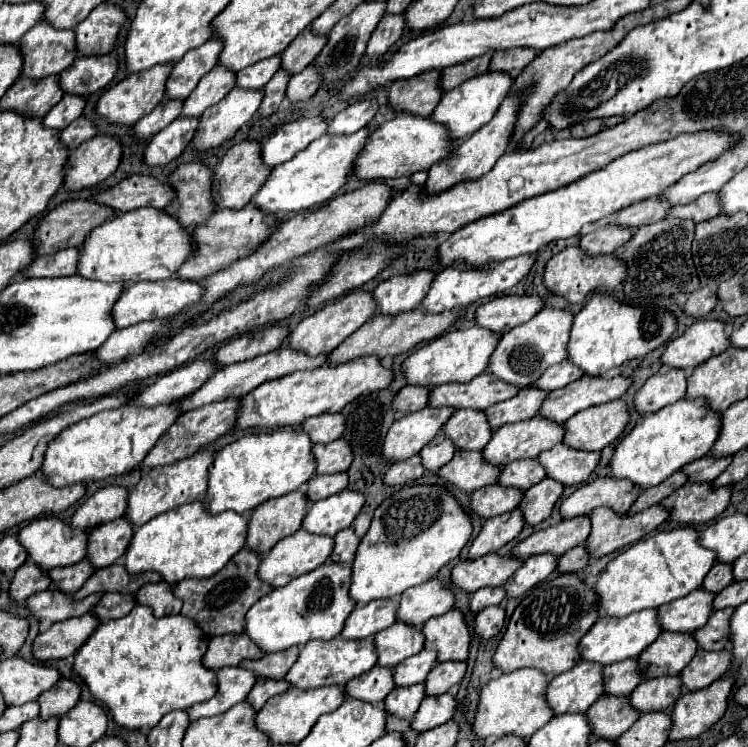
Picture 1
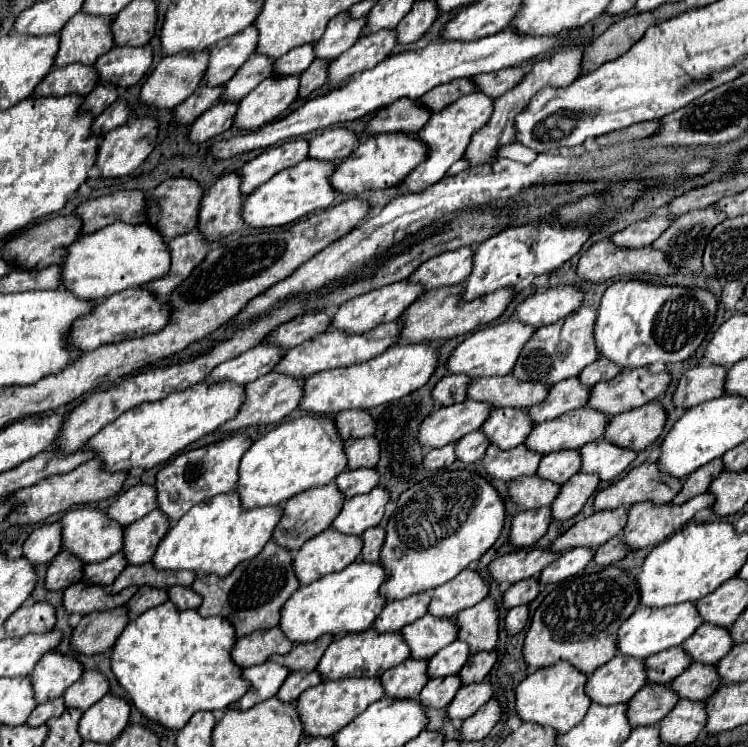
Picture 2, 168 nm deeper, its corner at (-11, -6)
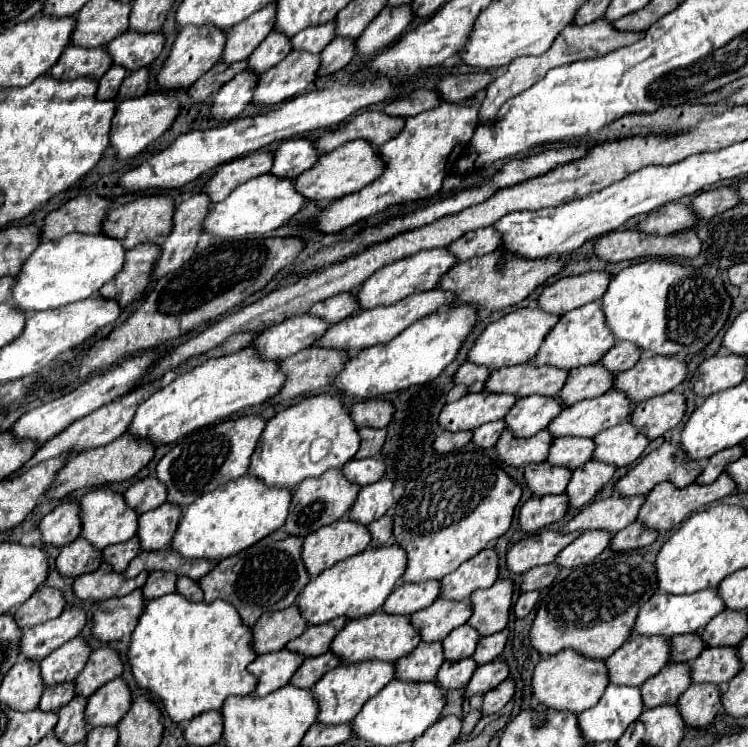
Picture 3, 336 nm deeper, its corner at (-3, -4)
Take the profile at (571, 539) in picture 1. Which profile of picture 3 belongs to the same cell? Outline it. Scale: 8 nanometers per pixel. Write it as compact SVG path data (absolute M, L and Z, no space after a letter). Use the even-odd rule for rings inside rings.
M610 496L606 500L592 502L584 506L574 518L566 522L562 528L564 534L570 532L588 532L588 530L606 530L616 534L618 530L626 528L636 518L636 508L640 508L644 496Z

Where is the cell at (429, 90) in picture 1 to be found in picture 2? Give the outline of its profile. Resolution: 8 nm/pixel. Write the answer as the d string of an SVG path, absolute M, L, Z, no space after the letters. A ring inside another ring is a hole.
M398 100L396 104L382 108L376 116L366 124L364 134L416 134L428 122L428 112L424 106L418 106L414 100Z

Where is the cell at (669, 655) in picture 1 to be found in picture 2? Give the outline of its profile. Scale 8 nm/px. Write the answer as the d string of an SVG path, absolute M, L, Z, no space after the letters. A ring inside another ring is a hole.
M716 624L700 626L686 642L684 650L694 658L694 662L718 664L732 650L732 636L728 636L728 628Z

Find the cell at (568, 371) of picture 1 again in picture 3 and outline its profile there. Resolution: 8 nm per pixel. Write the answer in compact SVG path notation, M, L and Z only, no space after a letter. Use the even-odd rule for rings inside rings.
M616 342L616 346L612 346L600 360L600 364L608 370L608 372L620 372L620 370L628 370L632 368L640 358L640 350L636 350L636 346L632 346L630 342Z

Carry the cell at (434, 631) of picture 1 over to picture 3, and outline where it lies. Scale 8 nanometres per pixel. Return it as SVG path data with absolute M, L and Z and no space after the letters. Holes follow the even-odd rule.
M496 580L486 590L476 590L470 596L472 616L468 626L472 626L482 638L492 636L506 628L510 616L514 586L508 580Z

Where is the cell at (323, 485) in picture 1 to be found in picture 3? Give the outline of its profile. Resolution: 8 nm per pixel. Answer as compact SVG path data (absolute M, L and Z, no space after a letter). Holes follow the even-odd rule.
M378 456L366 458L366 460L350 460L344 464L342 474L344 474L344 478L348 478L348 482L366 486L384 476L384 462L380 462Z

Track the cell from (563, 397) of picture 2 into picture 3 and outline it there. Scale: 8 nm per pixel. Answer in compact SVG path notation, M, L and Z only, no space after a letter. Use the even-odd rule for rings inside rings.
M600 364L578 366L568 372L568 378L562 390L556 394L556 400L562 406L572 406L586 398L596 398L612 388L612 372L604 370Z

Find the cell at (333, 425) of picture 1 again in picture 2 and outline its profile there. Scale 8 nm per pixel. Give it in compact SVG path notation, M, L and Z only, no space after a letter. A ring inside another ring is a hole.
M344 410L336 414L336 426L344 440L374 436L376 420L366 410Z

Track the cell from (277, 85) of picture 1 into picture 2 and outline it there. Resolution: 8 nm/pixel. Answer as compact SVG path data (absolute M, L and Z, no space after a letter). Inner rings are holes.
M314 60L306 72L300 74L300 98L308 98L314 90L322 88L328 78L328 64L332 60Z

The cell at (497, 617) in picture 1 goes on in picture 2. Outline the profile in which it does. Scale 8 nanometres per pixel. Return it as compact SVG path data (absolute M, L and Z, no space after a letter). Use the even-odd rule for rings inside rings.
M528 604L516 606L506 614L506 630L508 634L518 634L528 622Z

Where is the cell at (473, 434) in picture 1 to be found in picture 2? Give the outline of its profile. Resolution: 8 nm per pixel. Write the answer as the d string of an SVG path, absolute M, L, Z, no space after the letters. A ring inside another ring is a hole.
M496 408L490 418L484 422L482 430L492 444L498 444L502 450L520 446L536 424L532 424L528 410L520 408Z

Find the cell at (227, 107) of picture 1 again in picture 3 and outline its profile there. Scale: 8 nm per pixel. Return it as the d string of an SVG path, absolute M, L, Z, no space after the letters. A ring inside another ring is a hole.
M290 52L280 64L258 76L252 106L270 108L302 94L314 80L318 70L318 54Z

